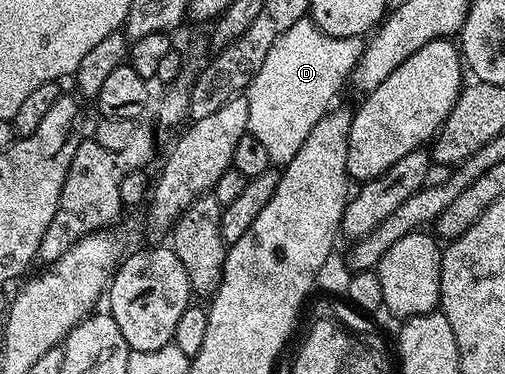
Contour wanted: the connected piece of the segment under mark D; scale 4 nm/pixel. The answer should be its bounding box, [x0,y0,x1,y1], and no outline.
[246,19,366,166]

